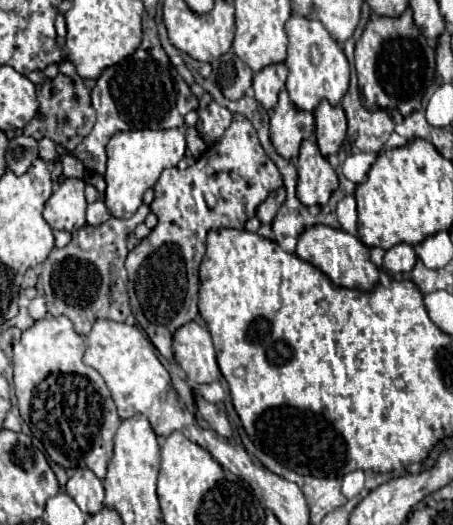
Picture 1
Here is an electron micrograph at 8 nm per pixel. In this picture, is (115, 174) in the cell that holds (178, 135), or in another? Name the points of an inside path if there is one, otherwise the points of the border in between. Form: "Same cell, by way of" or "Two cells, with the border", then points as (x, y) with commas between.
Same cell, by way of (171, 143), (159, 154), (142, 164), (127, 172)

